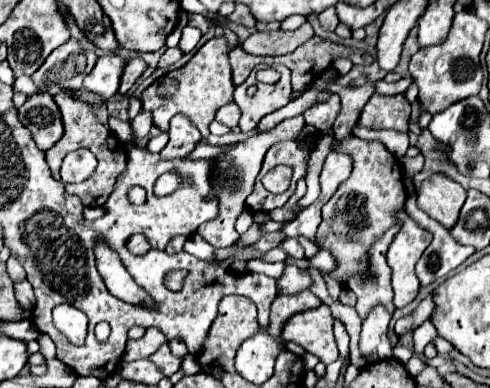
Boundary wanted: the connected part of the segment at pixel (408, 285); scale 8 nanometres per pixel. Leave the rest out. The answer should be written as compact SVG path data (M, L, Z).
M406 213L398 215L402 229L394 237L394 243L388 249L388 265L392 267L392 287L394 287L394 305L404 307L416 299L420 281L414 273L414 265L432 241L432 233L418 227Z

